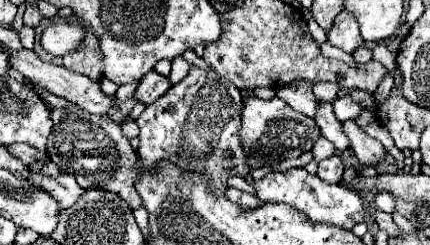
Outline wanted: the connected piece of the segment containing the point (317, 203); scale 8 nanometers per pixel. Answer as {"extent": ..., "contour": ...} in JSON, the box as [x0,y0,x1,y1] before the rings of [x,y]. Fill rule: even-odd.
{"extent":[254,155,364,229],"contour":[[[332,155],[318,163],[316,175],[320,179],[316,175],[306,173],[306,169],[290,169],[286,173],[272,171],[264,179],[254,181],[254,189],[256,189],[258,199],[262,199],[266,203],[288,203],[288,205],[296,207],[298,211],[302,211],[310,221],[332,223],[332,225],[338,225],[344,229],[352,229],[356,223],[364,221],[364,207],[362,207],[362,199],[356,191],[350,191],[348,187],[340,185],[342,173],[344,173],[344,165],[342,165],[340,157]],[[330,183],[338,183],[338,185],[330,185]]]}

